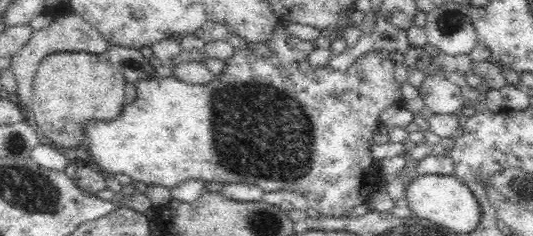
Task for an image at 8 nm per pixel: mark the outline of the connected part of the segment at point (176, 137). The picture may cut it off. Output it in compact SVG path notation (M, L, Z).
M206 22L195 33L204 43L214 42L214 40L224 40L231 44L234 48L235 54L228 59L226 66L221 74L216 75L210 82L200 84L190 84L177 80L173 76L155 76L148 79L140 80L136 84L137 96L131 103L125 104L122 113L111 122L107 121L89 121L84 126L84 133L88 135L88 150L94 156L93 160L95 166L100 166L104 171L110 174L124 173L132 180L143 182L147 185L164 186L171 189L176 185L186 180L200 178L204 182L223 182L223 183L240 183L240 184L254 184L259 186L264 192L274 192L284 189L288 196L294 193L301 193L306 196L307 204L311 208L318 211L322 217L350 215L350 210L359 204L365 204L370 194L381 187L385 172L382 169L380 161L372 157L370 146L373 145L374 131L381 125L380 114L389 107L398 105L403 106L401 85L394 77L395 61L378 51L371 51L364 54L362 57L356 56L352 66L344 72L334 70L330 65L314 67L308 63L308 58L311 52L317 48L312 41L304 40L304 38L291 37L286 29L287 23L278 23L275 25L272 38L268 41L269 48L273 50L273 56L268 59L264 57L256 57L248 42L244 38L237 37L233 34L233 30L226 24L220 25L218 22Z

